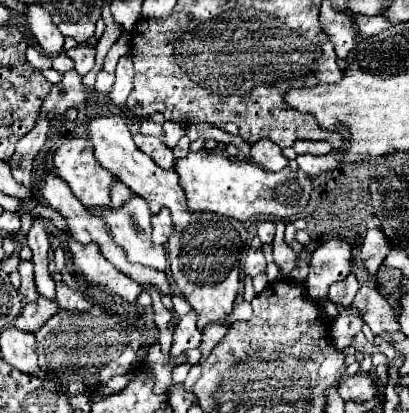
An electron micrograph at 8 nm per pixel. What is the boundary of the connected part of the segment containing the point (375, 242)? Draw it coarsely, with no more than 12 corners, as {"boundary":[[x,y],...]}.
{"boundary":[[379,228],[367,232],[359,258],[375,274],[391,252]]}

